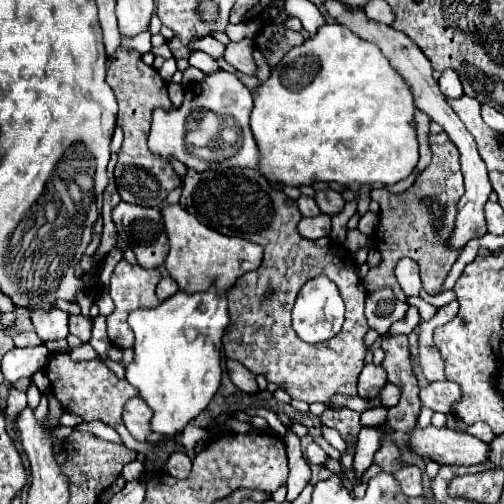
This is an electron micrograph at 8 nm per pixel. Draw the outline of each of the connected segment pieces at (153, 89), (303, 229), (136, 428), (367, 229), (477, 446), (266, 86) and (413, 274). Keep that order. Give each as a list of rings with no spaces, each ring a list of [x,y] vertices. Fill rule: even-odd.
[[[117,47],[115,59],[107,69],[107,85],[113,89],[115,99],[119,103],[117,125],[123,129],[123,145],[119,151],[119,159],[115,165],[115,183],[123,201],[143,205],[143,207],[159,207],[165,203],[171,189],[181,185],[181,177],[173,171],[169,161],[155,157],[147,149],[147,129],[151,127],[151,109],[163,105],[171,107],[167,97],[167,85],[159,77],[155,67],[149,67],[141,61],[141,55],[133,49]]]
[[[319,215],[319,217],[313,217],[313,219],[301,219],[299,233],[303,237],[307,237],[307,239],[329,237],[329,233],[331,233],[331,217]]]
[[[141,397],[129,399],[127,405],[123,407],[123,423],[137,441],[145,441],[147,435],[151,433],[149,421],[151,421],[149,405]]]
[[[369,211],[361,217],[357,225],[357,229],[359,229],[359,231],[361,231],[361,233],[363,234],[371,235],[375,232],[378,223],[379,216],[376,213]]]
[[[429,425],[427,429],[413,429],[407,439],[407,449],[439,465],[475,465],[487,461],[487,445],[483,441],[447,427],[437,429]]]
[[[323,25],[319,27],[319,31],[309,37],[303,45],[291,49],[291,53],[287,53],[283,57],[283,61],[271,69],[271,77],[261,83],[255,91],[253,91],[253,99],[255,99],[255,107],[251,111],[251,131],[255,137],[255,143],[259,147],[259,171],[265,175],[265,179],[269,183],[277,183],[277,185],[289,185],[289,187],[301,187],[301,185],[313,185],[317,181],[337,181],[341,185],[393,185],[405,177],[411,175],[411,171],[417,167],[419,161],[419,143],[415,137],[415,129],[409,125],[409,121],[413,119],[413,95],[409,85],[405,85],[403,79],[399,79],[399,73],[395,73],[395,69],[389,65],[389,61],[383,57],[381,49],[375,43],[363,41],[361,37],[357,37],[355,33],[351,33],[345,25]]]
[[[403,257],[397,263],[395,275],[397,275],[397,281],[399,281],[405,295],[419,295],[421,279],[419,279],[419,267],[417,267],[417,263],[413,259]]]

